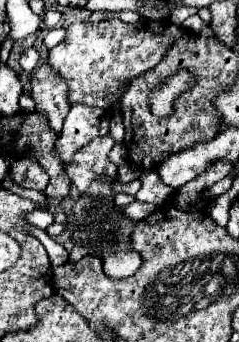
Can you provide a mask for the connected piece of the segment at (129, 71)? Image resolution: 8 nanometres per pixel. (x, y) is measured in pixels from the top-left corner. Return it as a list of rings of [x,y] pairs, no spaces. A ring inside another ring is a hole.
[[[105,20],[99,24],[75,22],[67,28],[67,36],[61,44],[47,52],[47,64],[67,82],[69,102],[81,102],[87,106],[111,108],[119,90],[135,74],[151,70],[163,58],[167,46],[177,40],[185,30],[169,20],[147,20],[125,24],[121,20]]]

